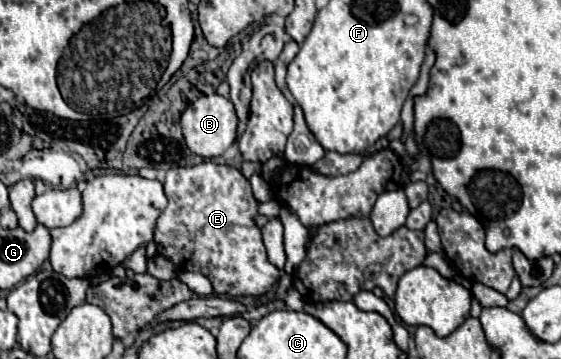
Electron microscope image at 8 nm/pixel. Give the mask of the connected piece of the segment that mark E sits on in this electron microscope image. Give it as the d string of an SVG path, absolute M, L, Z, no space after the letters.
M204 161L192 167L176 167L166 173L164 191L168 197L168 207L158 217L154 229L158 255L166 257L182 271L194 271L208 277L216 295L258 297L264 295L278 281L280 271L268 261L268 253L262 241L262 229L256 225L258 201L252 195L250 181L236 167L218 165L212 161Z

